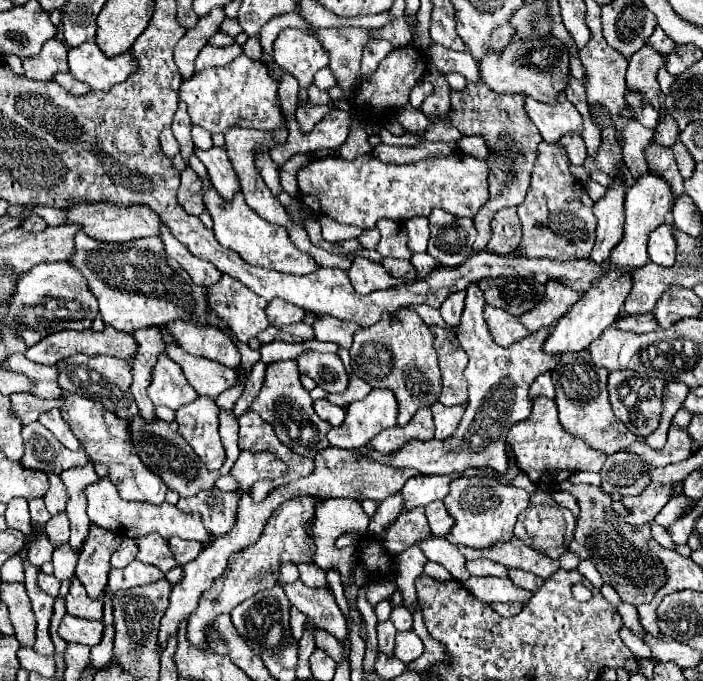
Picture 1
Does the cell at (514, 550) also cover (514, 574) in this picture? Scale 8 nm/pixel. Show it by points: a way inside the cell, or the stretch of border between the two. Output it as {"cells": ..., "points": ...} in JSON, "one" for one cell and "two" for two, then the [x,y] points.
{"cells":"two","points":[[509,569],[520,569],[532,572],[532,574],[535,574],[536,576],[543,578],[545,581]]}

